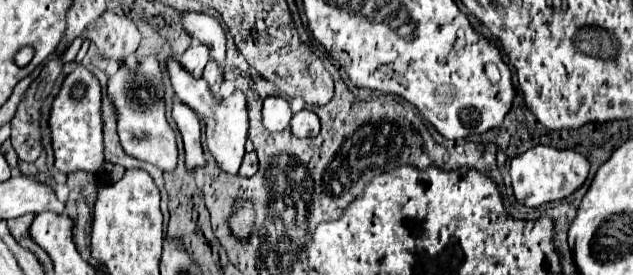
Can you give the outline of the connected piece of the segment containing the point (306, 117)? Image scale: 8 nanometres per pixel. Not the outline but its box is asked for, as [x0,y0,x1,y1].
[290,109,320,137]

